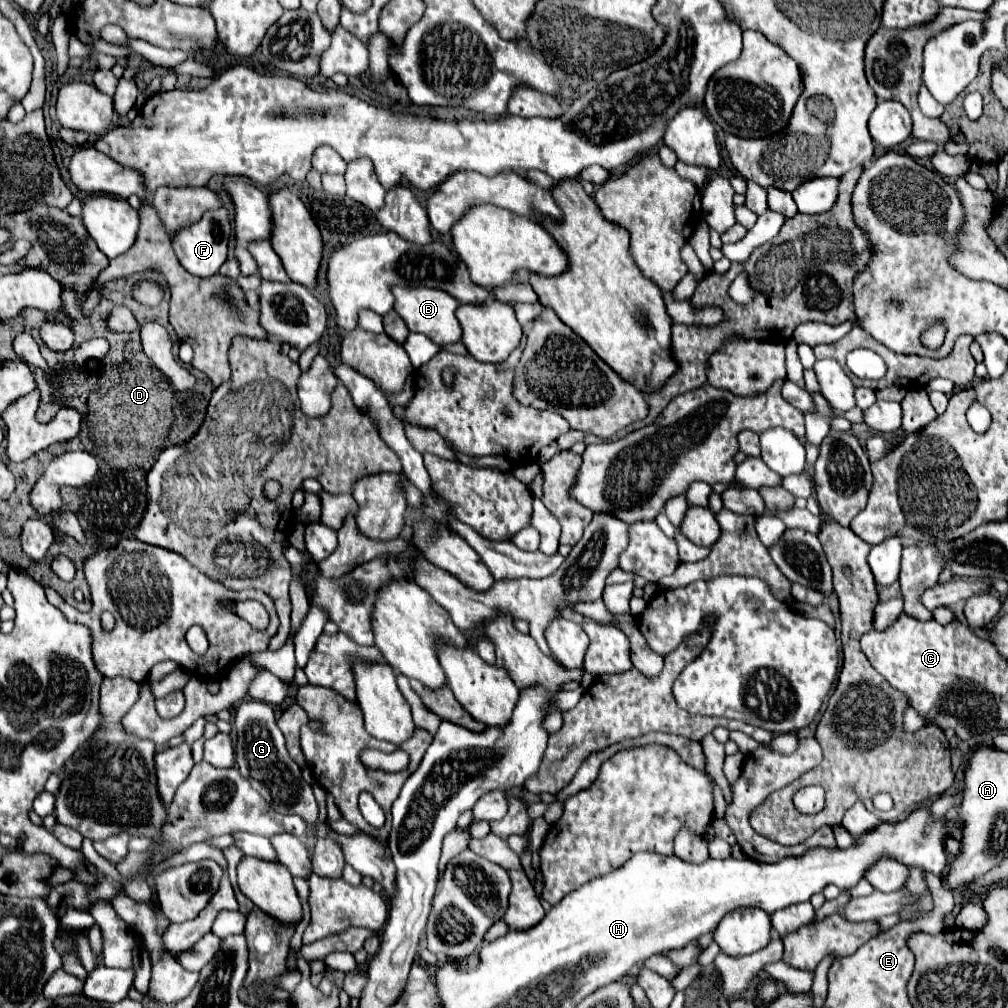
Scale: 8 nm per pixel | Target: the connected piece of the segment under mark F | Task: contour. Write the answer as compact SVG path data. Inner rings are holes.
M225 208L219 210L211 210L205 212L203 218L199 222L195 222L193 226L181 230L175 240L173 240L173 250L181 262L181 266L197 276L197 278L209 278L215 276L219 272L219 268L223 266L225 258L227 258L227 242L229 242L229 232L231 232L231 222L227 216Z

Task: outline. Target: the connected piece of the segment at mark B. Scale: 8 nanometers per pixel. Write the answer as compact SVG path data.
M393 286L391 292L395 296L393 310L403 318L403 322L407 324L407 328L411 332L425 334L431 342L435 342L439 346L459 342L461 326L455 316L455 308L459 302L453 296L449 296L449 292L439 290L439 288L409 288L409 286L405 286L405 288Z

